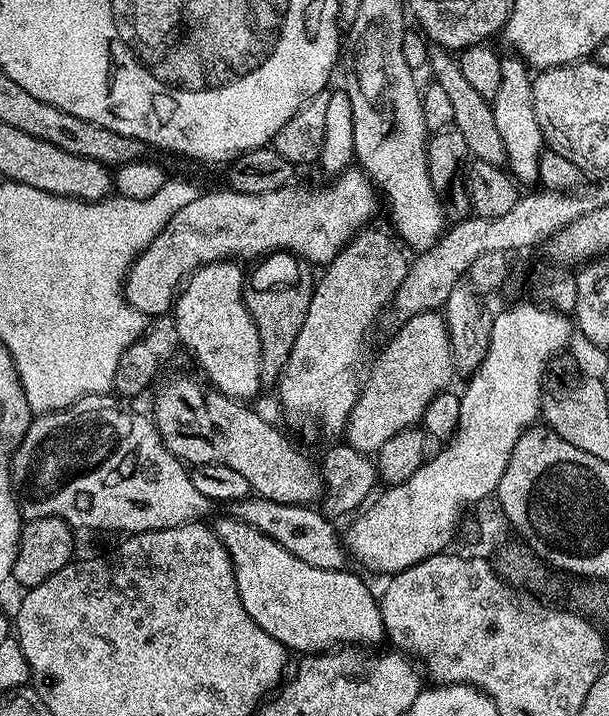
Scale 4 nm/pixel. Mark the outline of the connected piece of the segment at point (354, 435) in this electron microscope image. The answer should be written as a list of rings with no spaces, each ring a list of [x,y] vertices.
[[[436,310],[423,312],[407,317],[401,324],[404,325],[397,330],[396,337],[393,338],[388,349],[377,362],[372,377],[369,380],[367,377],[366,383],[361,387],[358,402],[348,419],[347,443],[365,454],[379,453],[382,445],[390,442],[390,438],[394,438],[394,434],[419,425],[423,421],[426,406],[430,406],[432,399],[451,385],[448,383],[451,382],[452,376],[454,377],[456,363],[452,357],[448,323],[444,320],[443,315]]]

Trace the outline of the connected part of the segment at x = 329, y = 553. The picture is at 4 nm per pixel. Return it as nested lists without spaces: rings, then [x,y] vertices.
[[[245,498],[235,505],[234,515],[237,520],[246,522],[262,530],[274,542],[278,542],[294,558],[302,562],[310,562],[310,566],[318,566],[326,570],[335,568],[343,569],[344,552],[346,553],[346,544],[342,539],[341,533],[336,533],[336,528],[331,519],[323,511],[317,510],[312,506],[302,504],[283,504],[263,498]]]

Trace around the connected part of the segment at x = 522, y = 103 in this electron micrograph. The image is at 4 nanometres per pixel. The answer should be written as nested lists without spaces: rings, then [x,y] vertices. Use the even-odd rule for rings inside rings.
[[[504,58],[500,61],[502,82],[498,86],[498,94],[491,97],[490,103],[494,110],[494,122],[498,125],[498,134],[502,134],[502,142],[506,145],[507,171],[521,185],[532,183],[535,185],[540,179],[538,172],[540,153],[544,151],[546,145],[532,105],[534,102],[533,77],[530,75],[529,65],[519,58],[511,59]]]

